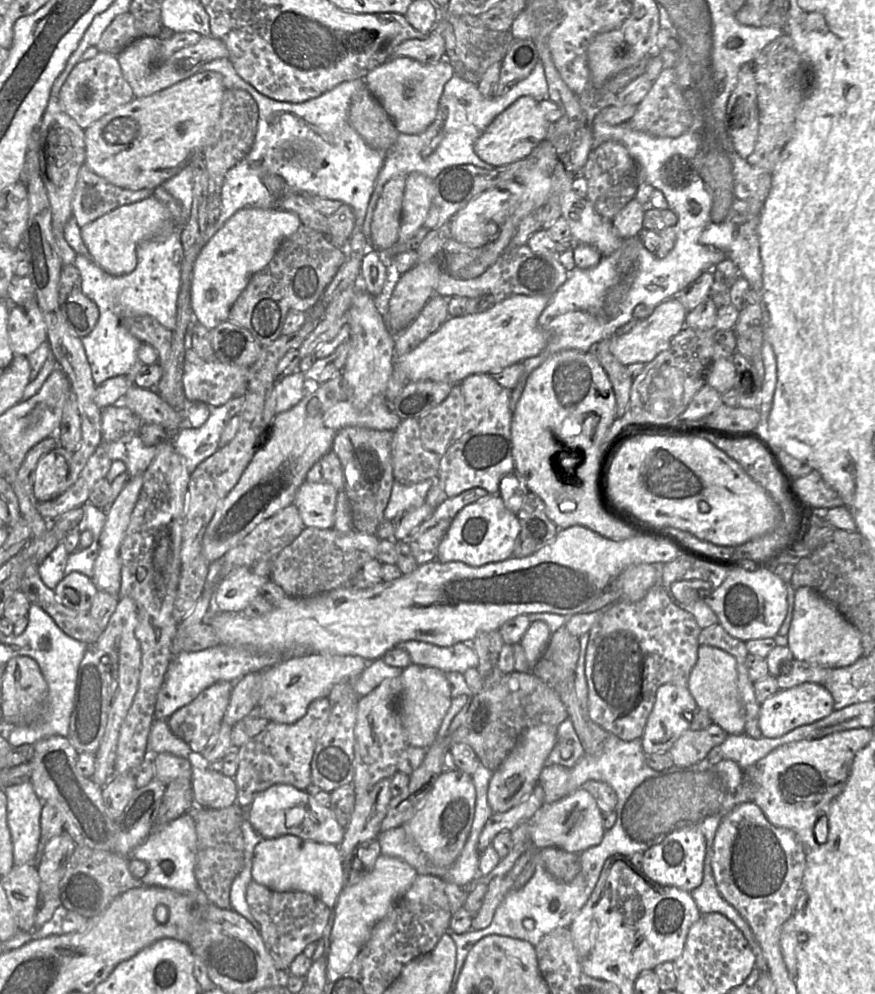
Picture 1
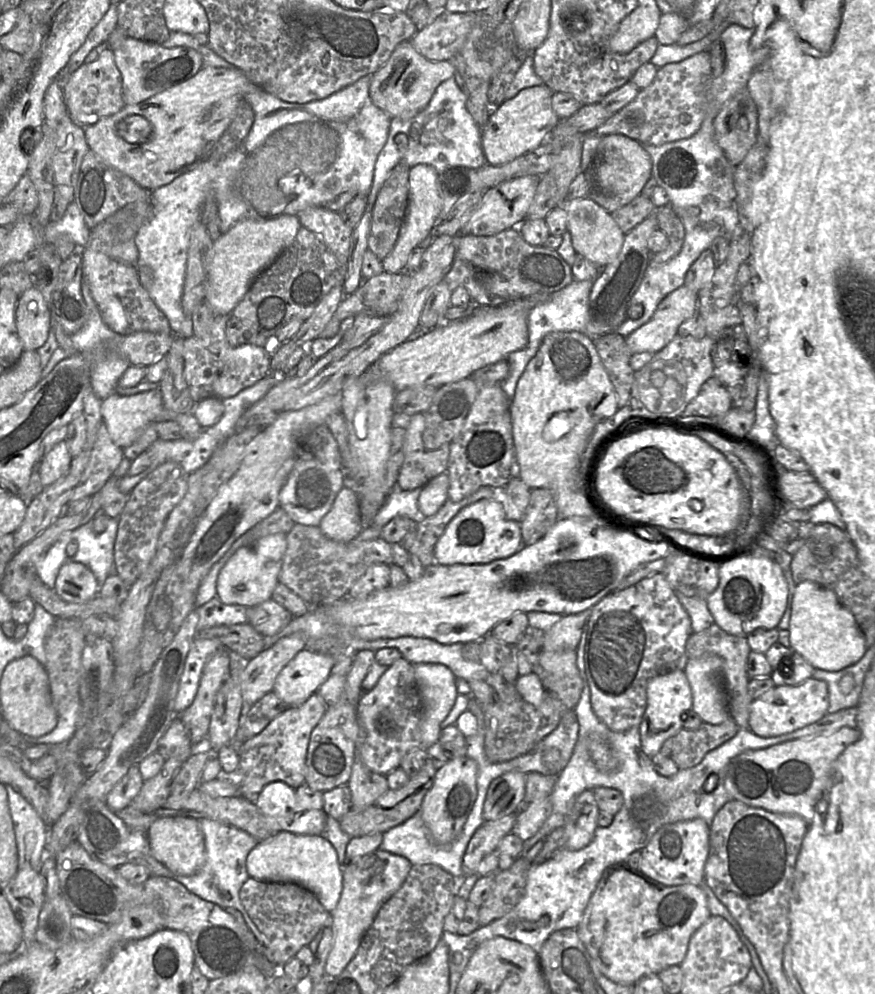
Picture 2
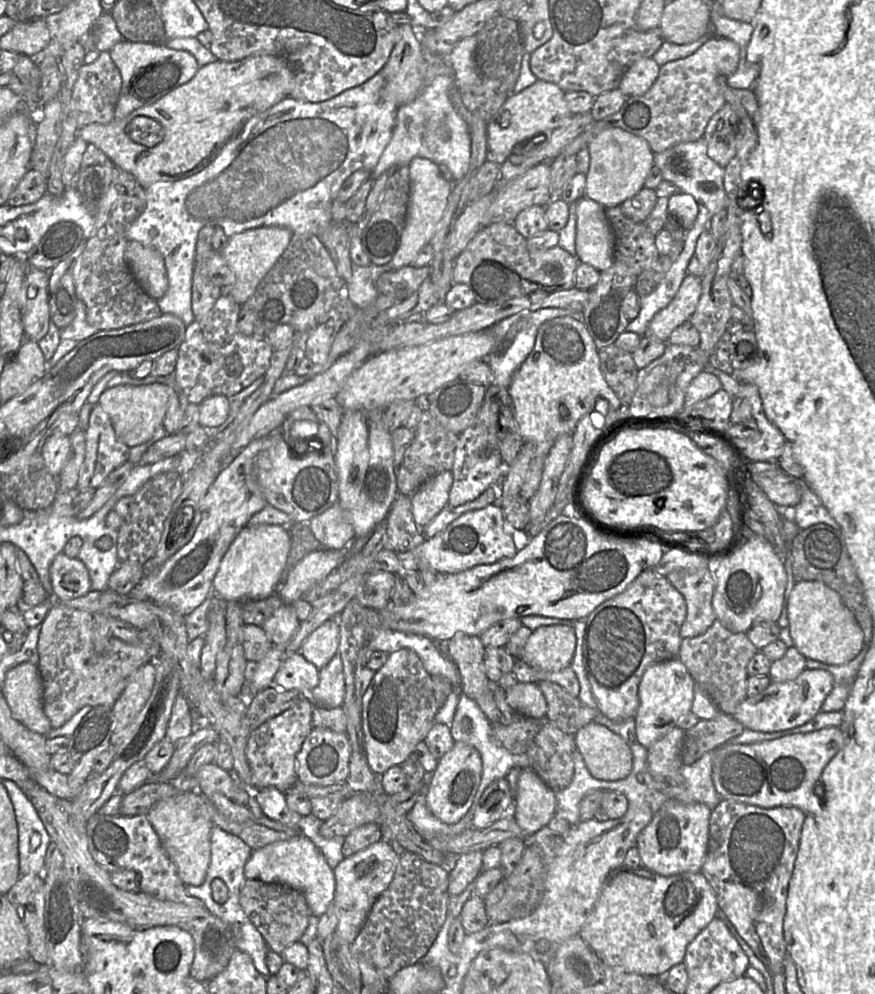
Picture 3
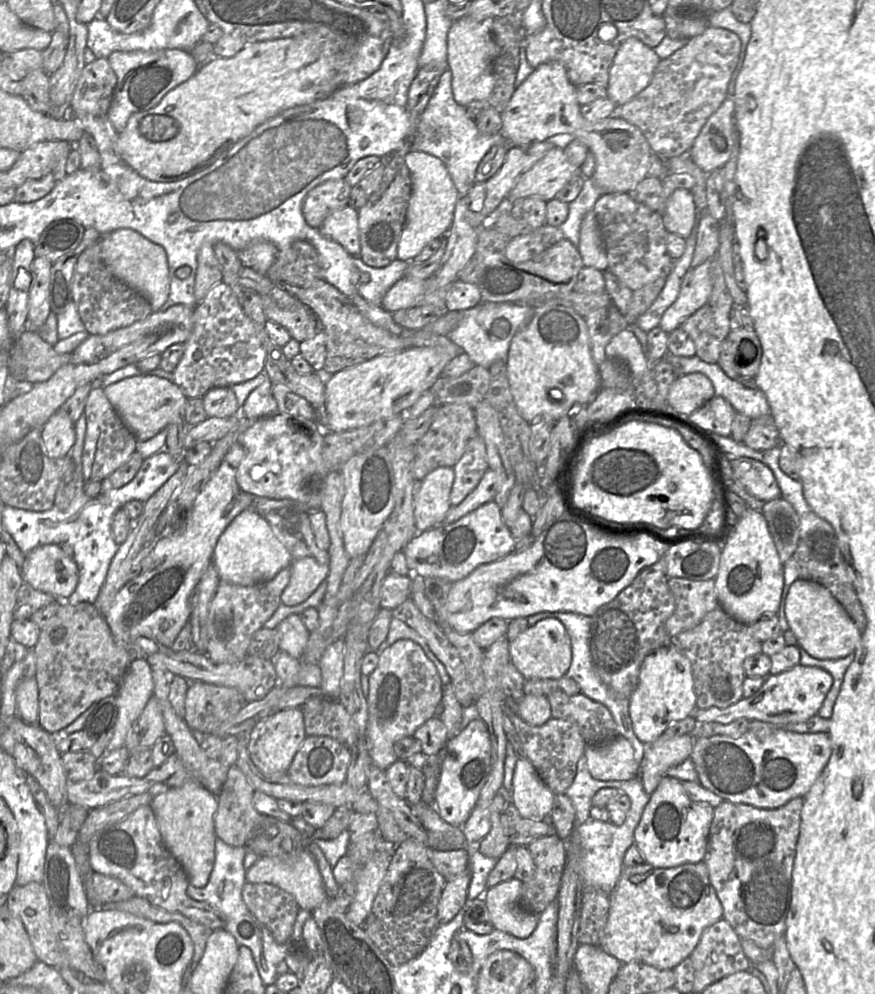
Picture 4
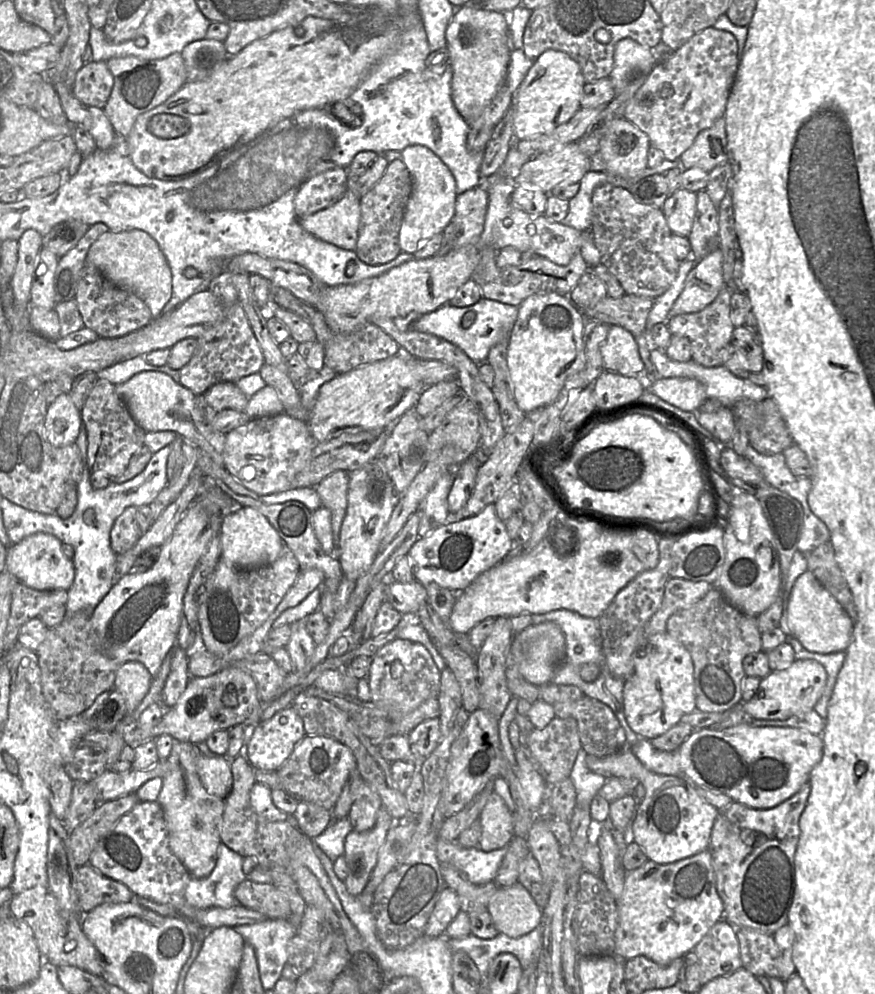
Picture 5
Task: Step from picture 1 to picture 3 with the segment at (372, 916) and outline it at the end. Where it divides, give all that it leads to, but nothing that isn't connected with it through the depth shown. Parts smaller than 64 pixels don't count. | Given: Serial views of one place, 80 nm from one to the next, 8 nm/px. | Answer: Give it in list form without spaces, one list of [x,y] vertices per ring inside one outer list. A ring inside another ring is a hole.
[[[380,840],[364,850],[344,857],[333,869],[336,882],[333,905],[338,918],[335,931],[346,942],[352,943],[356,939],[376,899],[391,883],[401,849],[397,844]]]

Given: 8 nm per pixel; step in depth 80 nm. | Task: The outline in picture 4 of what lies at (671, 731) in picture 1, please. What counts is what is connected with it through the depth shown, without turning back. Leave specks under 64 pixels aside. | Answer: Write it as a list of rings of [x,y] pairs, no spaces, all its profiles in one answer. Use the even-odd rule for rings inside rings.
[[[672,645],[655,650],[643,660],[638,684],[629,697],[629,713],[635,735],[645,745],[651,744],[670,725],[692,715],[697,708],[696,700],[689,659]]]

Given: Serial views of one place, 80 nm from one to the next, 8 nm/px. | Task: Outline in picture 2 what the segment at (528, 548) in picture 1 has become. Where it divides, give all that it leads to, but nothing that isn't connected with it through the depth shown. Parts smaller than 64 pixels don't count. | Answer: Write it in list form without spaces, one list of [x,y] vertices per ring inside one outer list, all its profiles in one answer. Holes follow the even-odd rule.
[[[531,489],[526,513],[520,522],[523,545],[536,543],[559,519],[558,508],[551,490]]]

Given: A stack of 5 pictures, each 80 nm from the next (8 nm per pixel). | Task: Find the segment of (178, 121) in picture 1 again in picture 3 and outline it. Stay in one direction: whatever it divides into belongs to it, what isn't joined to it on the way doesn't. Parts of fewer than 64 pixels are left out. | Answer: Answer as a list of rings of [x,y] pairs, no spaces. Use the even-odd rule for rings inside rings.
[[[255,55],[236,62],[217,60],[216,62],[199,67],[198,72],[190,81],[168,92],[153,104],[138,108],[121,120],[112,120],[107,124],[91,123],[83,126],[78,129],[77,135],[88,144],[93,144],[99,148],[115,165],[132,174],[143,187],[148,187],[158,182],[177,181],[200,171],[217,154],[220,148],[241,130],[250,118],[266,111],[285,98],[291,98],[289,94],[292,89],[293,72],[287,61],[280,57]]]

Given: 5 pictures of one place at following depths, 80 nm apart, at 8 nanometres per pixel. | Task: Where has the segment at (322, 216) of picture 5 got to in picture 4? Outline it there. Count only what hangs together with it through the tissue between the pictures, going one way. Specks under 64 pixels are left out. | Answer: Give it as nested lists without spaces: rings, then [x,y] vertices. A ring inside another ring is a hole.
[[[349,204],[331,212],[319,228],[320,232],[338,242],[352,256],[360,257],[358,210]]]

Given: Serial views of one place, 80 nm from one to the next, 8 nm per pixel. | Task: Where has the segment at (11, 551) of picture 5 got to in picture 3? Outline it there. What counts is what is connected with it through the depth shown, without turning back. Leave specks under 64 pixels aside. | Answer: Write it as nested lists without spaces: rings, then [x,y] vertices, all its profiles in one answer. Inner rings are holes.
[[[60,553],[54,558],[49,572],[52,584],[50,596],[56,600],[73,600],[91,591],[88,569],[77,558]]]

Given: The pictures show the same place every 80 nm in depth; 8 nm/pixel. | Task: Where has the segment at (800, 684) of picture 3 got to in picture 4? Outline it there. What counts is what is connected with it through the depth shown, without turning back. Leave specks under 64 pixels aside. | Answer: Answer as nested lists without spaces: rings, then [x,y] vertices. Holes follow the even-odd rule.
[[[798,664],[779,674],[768,675],[762,687],[750,697],[742,698],[727,708],[696,708],[690,716],[693,716],[697,722],[722,724],[729,724],[738,718],[761,720],[773,724],[803,722],[818,713],[832,684],[833,677],[827,670]]]

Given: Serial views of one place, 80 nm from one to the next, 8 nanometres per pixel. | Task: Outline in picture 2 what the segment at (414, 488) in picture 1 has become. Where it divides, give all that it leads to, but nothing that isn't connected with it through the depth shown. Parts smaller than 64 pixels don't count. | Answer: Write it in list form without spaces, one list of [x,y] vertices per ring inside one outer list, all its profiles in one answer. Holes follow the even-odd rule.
[[[393,487],[386,502],[379,510],[375,518],[370,524],[366,524],[363,528],[382,528],[391,520],[398,516],[407,516],[416,523],[425,519],[425,516],[418,508],[418,498],[422,491],[422,487],[414,490],[401,490],[399,487]]]

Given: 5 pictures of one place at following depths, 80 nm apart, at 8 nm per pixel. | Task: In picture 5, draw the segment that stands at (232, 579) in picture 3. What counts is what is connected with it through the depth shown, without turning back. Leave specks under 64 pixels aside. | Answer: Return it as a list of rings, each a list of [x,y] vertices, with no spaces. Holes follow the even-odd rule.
[[[236,507],[223,517],[220,526],[220,543],[220,558],[240,569],[270,564],[280,556],[284,549],[283,541],[267,518],[249,507]]]

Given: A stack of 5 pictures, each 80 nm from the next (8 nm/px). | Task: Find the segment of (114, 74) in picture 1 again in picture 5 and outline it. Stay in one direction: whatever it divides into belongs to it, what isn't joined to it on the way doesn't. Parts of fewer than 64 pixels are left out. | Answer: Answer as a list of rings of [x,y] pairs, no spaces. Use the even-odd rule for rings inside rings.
[[[87,62],[77,72],[72,92],[85,105],[104,109],[113,84],[114,77],[106,62]]]

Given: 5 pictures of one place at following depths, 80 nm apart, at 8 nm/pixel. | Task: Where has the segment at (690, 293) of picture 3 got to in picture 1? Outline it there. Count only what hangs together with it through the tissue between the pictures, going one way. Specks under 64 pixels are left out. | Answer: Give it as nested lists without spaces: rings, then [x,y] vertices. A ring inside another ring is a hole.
[[[674,296],[657,305],[652,314],[640,320],[629,332],[615,334],[611,339],[611,352],[625,366],[634,363],[649,363],[666,350],[671,339],[683,328],[688,311]]]

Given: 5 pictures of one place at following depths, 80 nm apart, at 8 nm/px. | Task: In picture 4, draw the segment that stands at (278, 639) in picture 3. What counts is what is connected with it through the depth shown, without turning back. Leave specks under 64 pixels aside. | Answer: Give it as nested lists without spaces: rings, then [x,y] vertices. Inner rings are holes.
[[[289,615],[276,629],[280,635],[279,650],[293,658],[302,659],[310,632],[301,620],[300,615]]]

